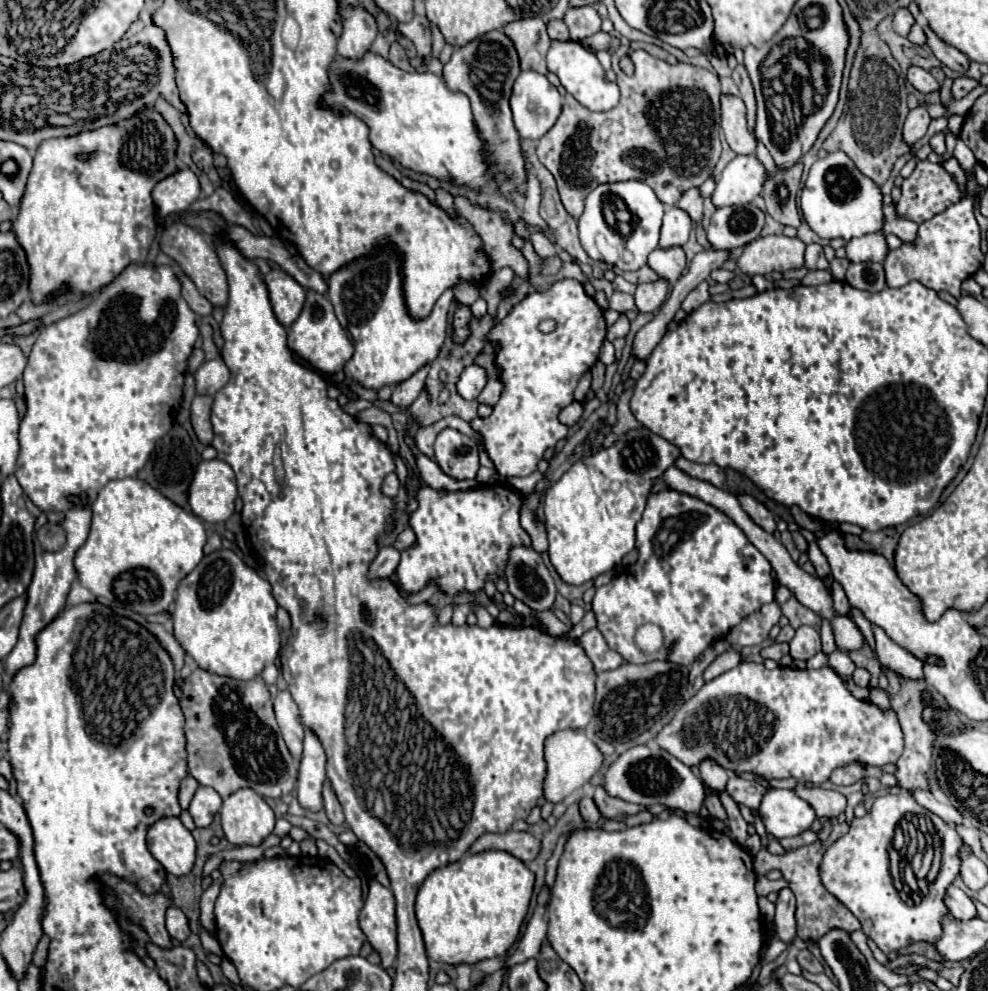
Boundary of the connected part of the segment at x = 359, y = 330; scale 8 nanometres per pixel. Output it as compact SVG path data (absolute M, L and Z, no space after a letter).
M385 243L377 251L353 259L339 271L331 273L327 283L327 297L335 307L335 315L355 345L355 353L345 365L345 375L353 381L369 389L397 385L401 379L407 379L413 371L421 369L439 355L445 341L447 311L451 305L449 289L437 299L429 317L413 319L407 311L403 295L401 255L393 243Z

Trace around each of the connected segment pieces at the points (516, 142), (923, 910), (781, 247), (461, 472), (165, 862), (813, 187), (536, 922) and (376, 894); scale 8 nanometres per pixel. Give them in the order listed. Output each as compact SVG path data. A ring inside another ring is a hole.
M501 29L489 31L469 41L465 47L457 47L451 59L443 65L443 79L447 87L453 91L463 91L471 101L475 123L487 143L489 159L497 165L497 183L493 185L493 189L507 197L521 197L519 185L523 185L527 179L525 159L521 155L521 139L517 135L509 109L511 87L519 71L519 57L513 47L513 41Z
M907 791L897 795L885 795L875 799L871 811L865 817L853 819L849 833L837 839L827 849L821 861L821 881L825 889L833 893L861 921L865 935L873 939L877 947L881 947L883 951L895 951L907 947L911 941L935 943L943 933L941 923L949 913L943 903L945 889L953 883L955 875L959 875L959 847L961 847L961 837L957 835L957 831L949 827L941 817L917 805ZM905 813L929 815L937 829L937 835L943 841L939 875L933 883L929 883L927 895L913 907L909 907L893 887L893 879L889 873L889 851L887 851L891 849L893 843L893 831Z
M785 235L759 237L743 247L737 267L745 275L767 275L771 271L789 271L803 267L805 243Z
M443 429L435 439L435 459L441 471L457 481L475 479L479 451L475 441L455 429Z
M165 817L147 829L151 855L173 875L185 875L195 863L195 839L179 817Z
M829 153L825 159L817 159L807 175L805 189L801 193L801 213L805 223L823 239L851 239L883 229L883 193L877 183L861 175L855 163L843 153Z
M543 885L539 897L537 897L537 907L533 911L533 917L529 919L527 927L525 927L525 933L517 945L517 951L505 961L507 967L511 965L517 965L517 963L523 963L531 957L537 957L539 951L541 951L541 945L547 937L547 921L545 921L545 913L547 913L547 903L549 903L549 889L547 885Z
M369 881L365 907L361 909L359 923L367 941L381 955L383 969L389 969L397 957L397 923L395 923L395 897L393 891L379 881Z

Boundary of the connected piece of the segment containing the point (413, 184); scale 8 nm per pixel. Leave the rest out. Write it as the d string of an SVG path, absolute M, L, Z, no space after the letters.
M404 177L401 180L401 184L412 190L415 193L421 193L421 195L425 195L433 205L437 205L437 197L435 197L435 191L433 191L426 183L422 183L419 181L410 180L408 177Z

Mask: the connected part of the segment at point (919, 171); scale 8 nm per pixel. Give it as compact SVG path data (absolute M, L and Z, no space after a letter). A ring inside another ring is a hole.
M919 161L915 171L903 181L901 191L903 193L901 193L901 199L897 201L897 213L915 223L923 223L927 219L931 219L933 215L945 211L949 205L953 205L961 199L961 191L955 183L955 179L945 171L943 165L931 163L931 161Z

